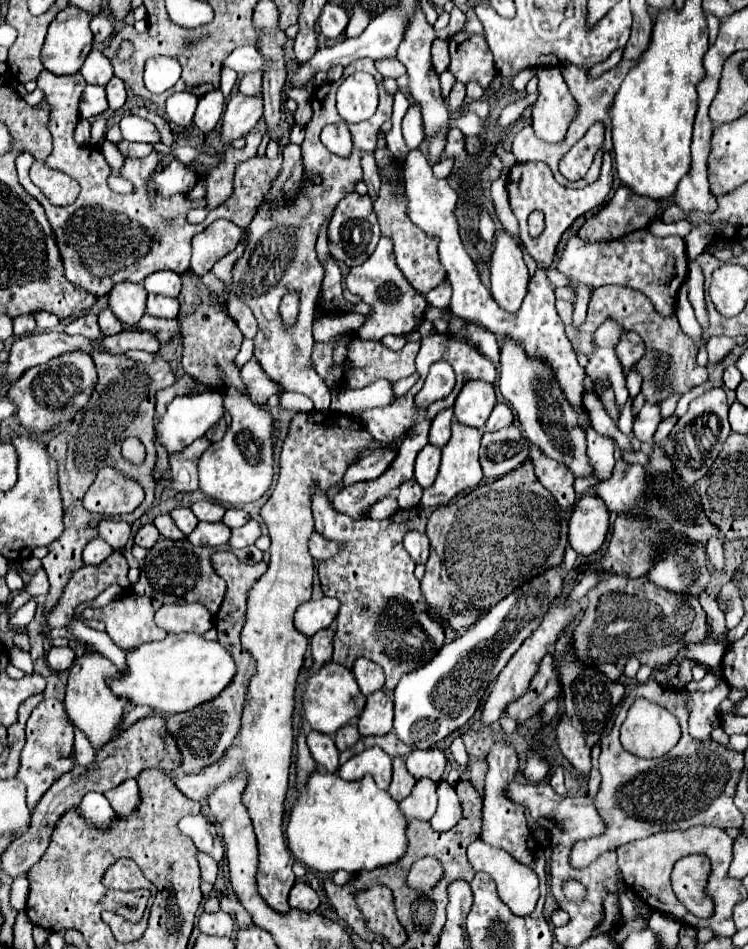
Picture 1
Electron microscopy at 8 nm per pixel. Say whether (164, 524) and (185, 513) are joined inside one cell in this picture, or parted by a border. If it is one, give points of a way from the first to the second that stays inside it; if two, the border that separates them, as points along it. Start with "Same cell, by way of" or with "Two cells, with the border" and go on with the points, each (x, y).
Two cells, with the border (169, 511), (175, 526), (187, 538)

